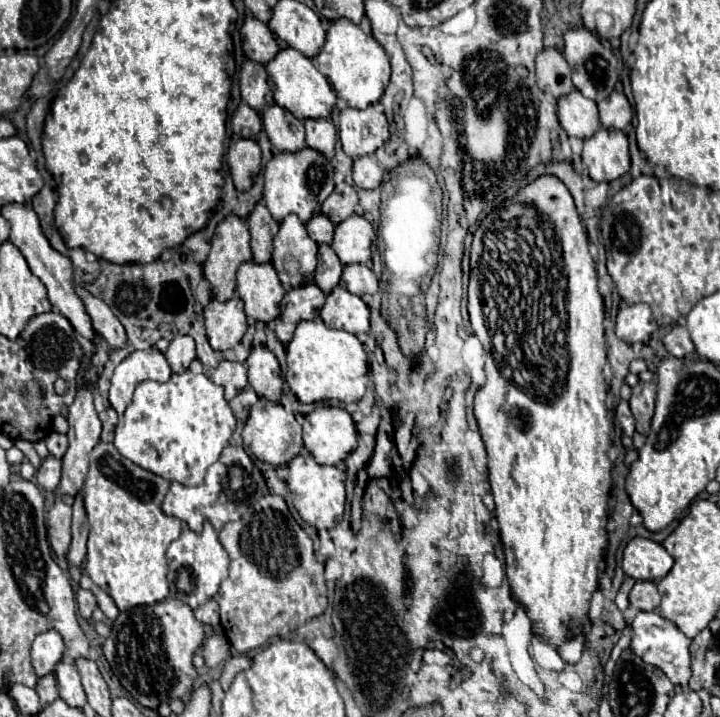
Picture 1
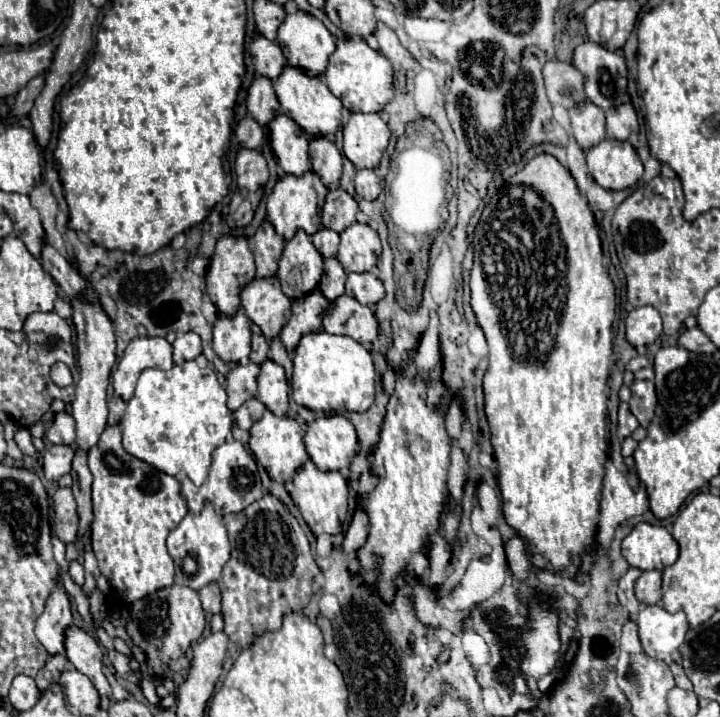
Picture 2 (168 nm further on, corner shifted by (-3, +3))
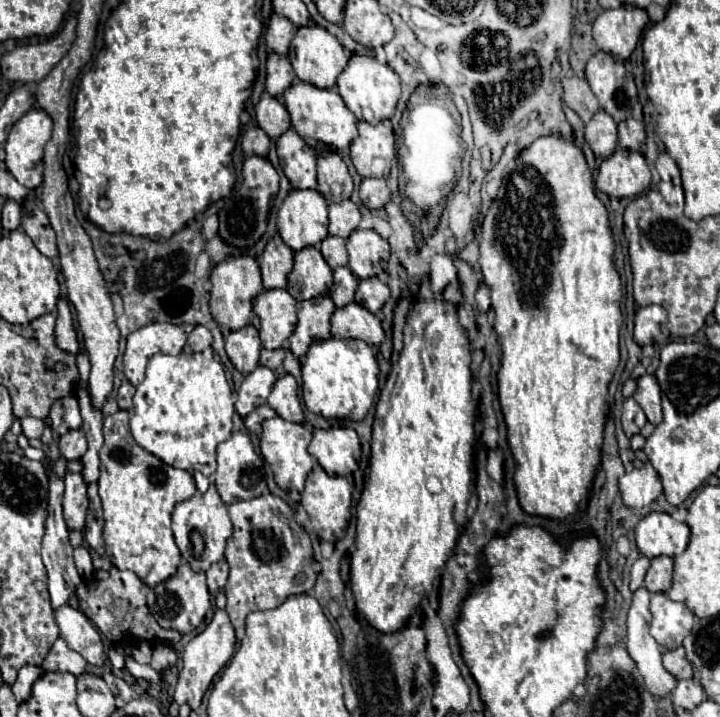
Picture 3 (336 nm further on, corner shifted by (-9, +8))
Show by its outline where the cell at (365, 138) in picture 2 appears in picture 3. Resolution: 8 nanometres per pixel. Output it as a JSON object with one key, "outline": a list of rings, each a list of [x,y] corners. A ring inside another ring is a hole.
{"outline":[[[366,121],[358,123],[358,137],[350,145],[350,157],[354,169],[360,177],[388,177],[390,163],[396,157],[394,133],[390,121],[370,125]]]}

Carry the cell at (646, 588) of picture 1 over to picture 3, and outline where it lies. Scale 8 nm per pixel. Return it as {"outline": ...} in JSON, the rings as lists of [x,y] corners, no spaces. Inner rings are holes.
{"outline":[[[660,555],[660,557],[654,557],[652,563],[650,563],[650,569],[646,573],[646,581],[644,581],[644,587],[650,591],[650,593],[666,593],[670,591],[672,587],[672,573],[674,573],[674,559],[672,557],[666,557],[666,555]]]}

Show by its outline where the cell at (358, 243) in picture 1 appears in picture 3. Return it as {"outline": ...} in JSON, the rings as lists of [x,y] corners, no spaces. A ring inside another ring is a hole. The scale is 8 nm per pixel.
{"outline":[[[356,229],[348,237],[346,247],[350,257],[348,267],[358,279],[376,277],[386,269],[386,263],[390,259],[390,247],[388,241],[382,239],[376,231]]]}

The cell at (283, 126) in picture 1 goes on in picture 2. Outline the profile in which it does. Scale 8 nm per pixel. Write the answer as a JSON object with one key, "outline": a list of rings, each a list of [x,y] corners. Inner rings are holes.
{"outline":[[[278,114],[270,124],[270,144],[278,164],[288,174],[304,174],[310,170],[308,134],[288,116]]]}

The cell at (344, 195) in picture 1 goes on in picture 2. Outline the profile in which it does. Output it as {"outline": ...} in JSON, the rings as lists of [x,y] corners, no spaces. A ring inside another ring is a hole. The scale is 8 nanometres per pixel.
{"outline":[[[342,188],[330,190],[326,196],[326,204],[322,208],[322,224],[326,228],[342,232],[344,228],[356,222],[356,212],[358,212],[358,204],[354,196],[350,196]]]}

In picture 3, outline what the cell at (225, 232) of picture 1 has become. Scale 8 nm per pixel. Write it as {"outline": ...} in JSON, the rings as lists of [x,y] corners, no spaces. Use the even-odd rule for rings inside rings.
{"outline":[[[228,257],[226,261],[214,265],[210,275],[212,291],[210,291],[210,313],[214,321],[226,331],[238,331],[250,323],[252,299],[264,291],[260,267],[252,257]]]}

